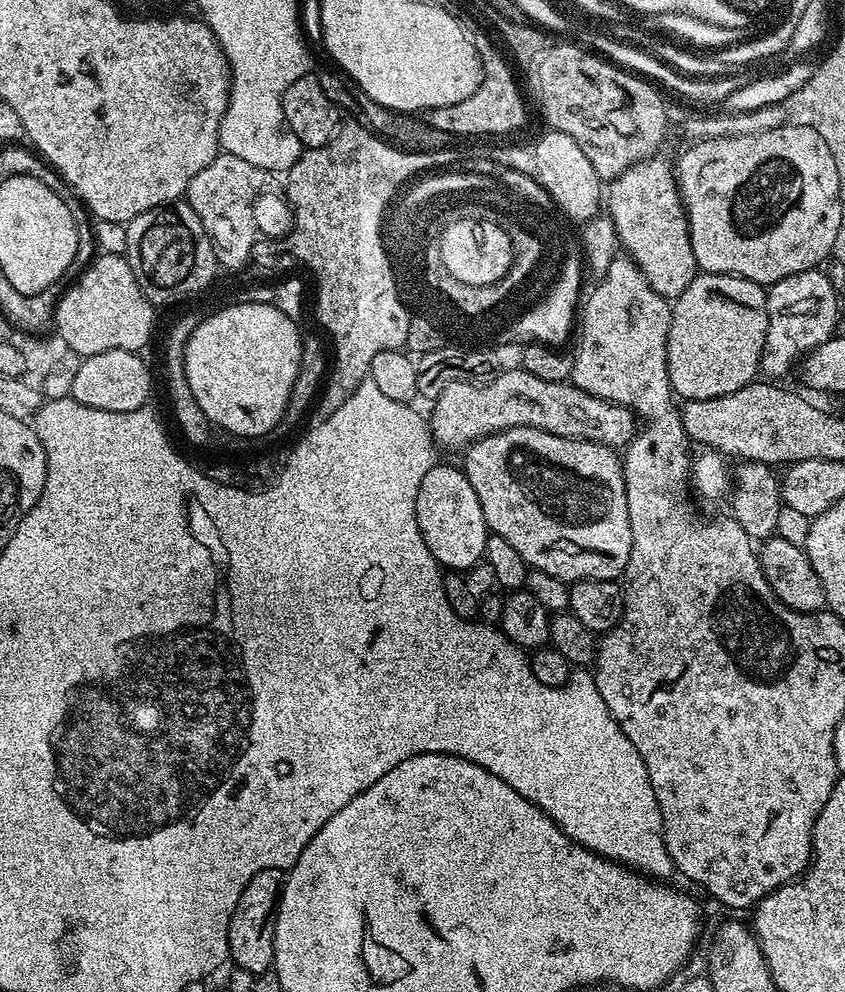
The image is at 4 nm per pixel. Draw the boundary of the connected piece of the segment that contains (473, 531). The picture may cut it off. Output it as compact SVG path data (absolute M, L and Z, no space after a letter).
M437 462L433 468L426 470L422 486L418 486L416 517L418 530L441 569L464 574L467 568L483 561L490 535L488 523L482 514L482 505L478 503L478 494L474 494L474 486L470 486L459 467L451 468L444 462Z

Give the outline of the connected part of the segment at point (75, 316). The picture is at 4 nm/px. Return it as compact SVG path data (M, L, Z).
M97 255L74 283L60 296L56 303L54 328L58 336L65 340L70 351L76 351L82 358L93 356L106 350L121 348L127 352L140 352L152 340L152 327L156 324L156 312L151 300L134 278L134 270L124 256Z

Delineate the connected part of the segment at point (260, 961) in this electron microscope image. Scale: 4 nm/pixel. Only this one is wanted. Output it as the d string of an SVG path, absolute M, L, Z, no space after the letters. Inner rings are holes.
M264 868L254 874L243 887L242 895L234 908L228 926L232 930L228 954L235 967L250 970L252 975L267 972L275 963L273 958L273 930L275 928L276 905L284 881L283 873L276 868Z

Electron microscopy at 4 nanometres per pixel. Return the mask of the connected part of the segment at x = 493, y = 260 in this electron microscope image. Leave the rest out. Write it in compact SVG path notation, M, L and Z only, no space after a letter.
M459 219L444 227L439 236L440 258L446 270L459 282L472 286L494 284L510 270L512 244L500 222L480 219Z

